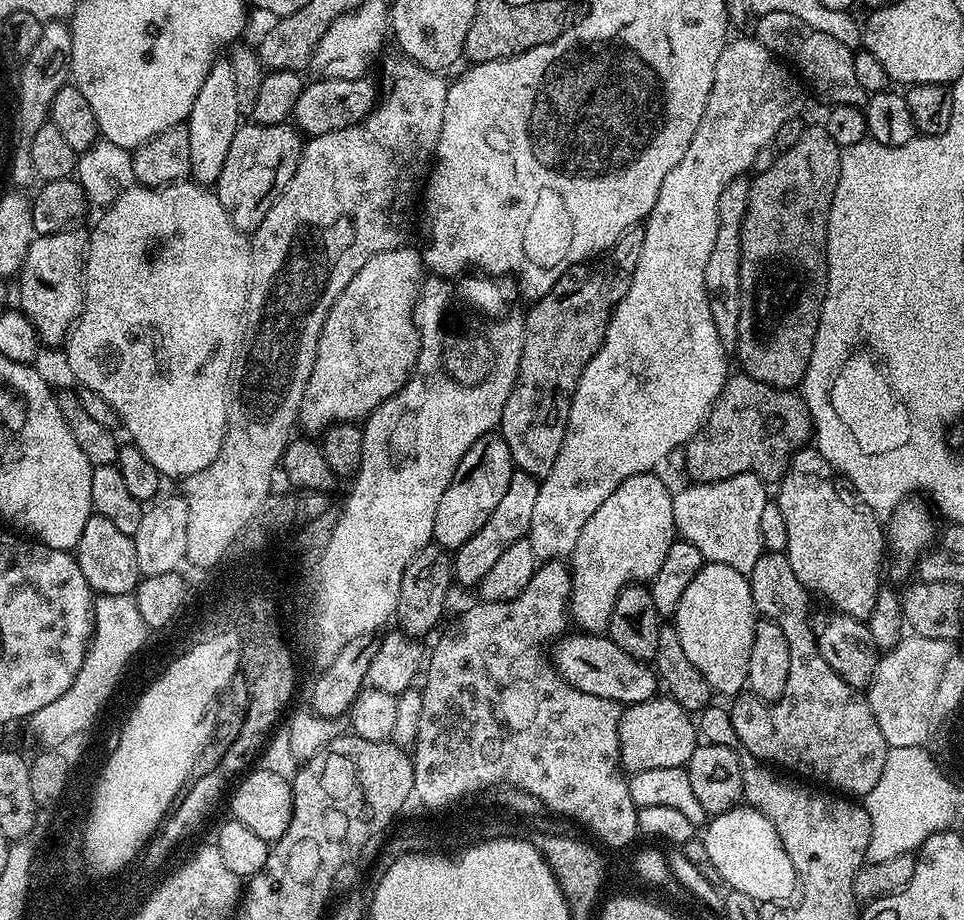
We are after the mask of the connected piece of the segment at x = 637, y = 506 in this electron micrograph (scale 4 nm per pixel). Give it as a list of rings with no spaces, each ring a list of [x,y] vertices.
[[[655,471],[634,474],[582,526],[578,546],[574,546],[570,557],[570,614],[575,623],[577,620],[584,627],[581,629],[585,633],[603,633],[620,591],[633,582],[650,582],[662,562],[666,562],[670,546],[678,539],[672,497]]]

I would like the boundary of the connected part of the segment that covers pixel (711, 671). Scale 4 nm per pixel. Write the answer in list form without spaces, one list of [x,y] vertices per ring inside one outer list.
[[[705,563],[694,582],[678,602],[674,613],[674,627],[686,650],[686,658],[706,678],[713,693],[736,696],[745,691],[750,666],[750,646],[754,646],[754,630],[758,613],[750,594],[748,576],[734,570],[734,566]]]

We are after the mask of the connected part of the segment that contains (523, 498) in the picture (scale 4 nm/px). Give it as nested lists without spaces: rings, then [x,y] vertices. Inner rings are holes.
[[[519,470],[513,471],[510,486],[506,486],[506,494],[502,494],[498,506],[490,514],[486,526],[474,533],[465,544],[461,544],[454,552],[454,580],[464,588],[475,589],[490,574],[498,558],[514,546],[514,542],[525,539],[530,530],[530,518],[534,518],[534,505],[538,503],[540,480],[537,477]]]

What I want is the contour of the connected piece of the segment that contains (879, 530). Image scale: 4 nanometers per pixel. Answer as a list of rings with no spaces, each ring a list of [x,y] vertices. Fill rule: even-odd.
[[[805,446],[793,454],[787,470],[780,477],[780,493],[777,496],[775,493],[774,503],[782,510],[782,518],[786,518],[786,555],[794,574],[798,574],[798,582],[802,582],[809,593],[821,592],[835,611],[844,612],[855,620],[867,621],[870,610],[874,610],[874,598],[882,587],[880,563],[884,560],[884,552],[886,556],[886,532],[875,512],[861,506],[855,499],[847,500],[836,489],[835,479],[832,465],[815,447]]]

